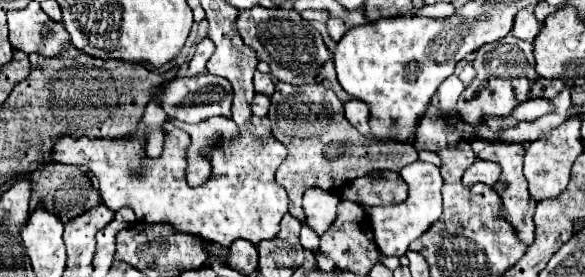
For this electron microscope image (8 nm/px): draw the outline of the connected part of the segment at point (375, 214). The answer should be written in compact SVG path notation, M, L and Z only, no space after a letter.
M414 162L400 170L402 180L408 184L408 198L402 204L382 204L374 206L368 214L376 244L384 256L396 256L402 258L408 252L408 246L412 240L420 238L442 214L442 188L443 179L440 176L440 168L428 162Z

